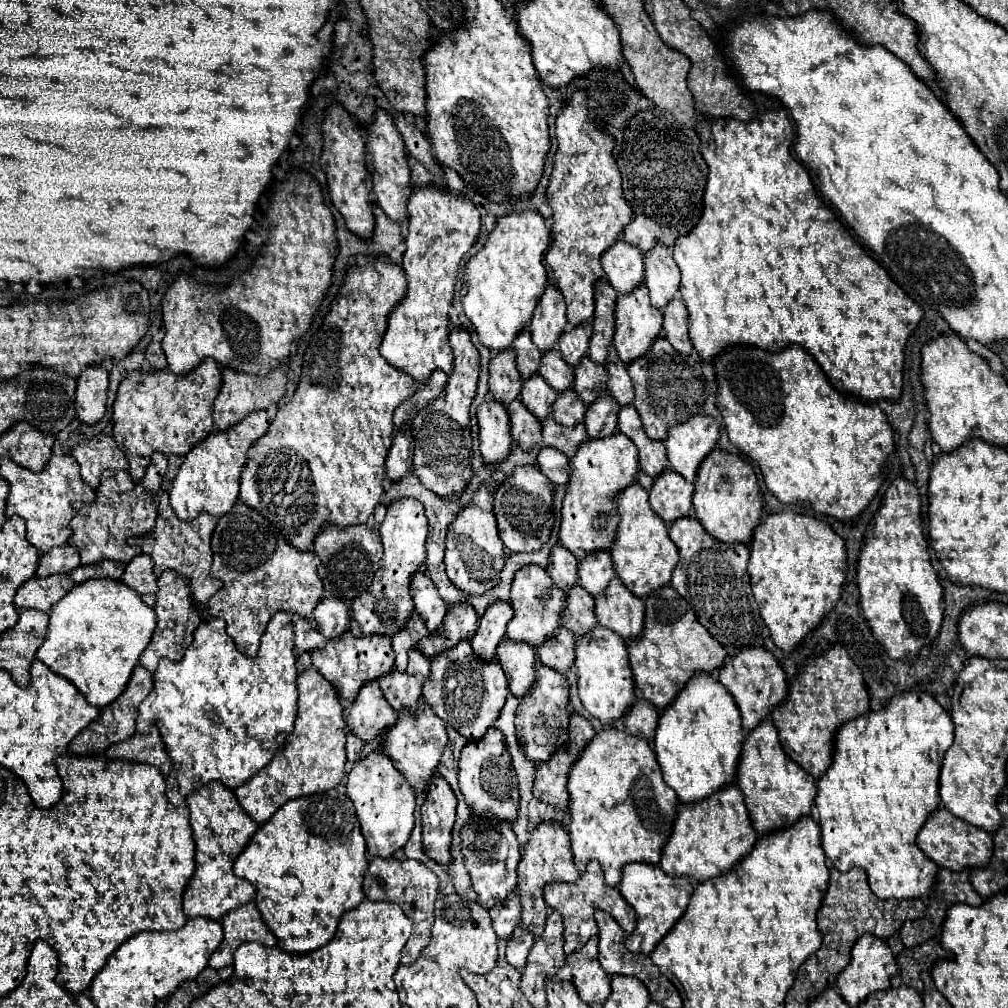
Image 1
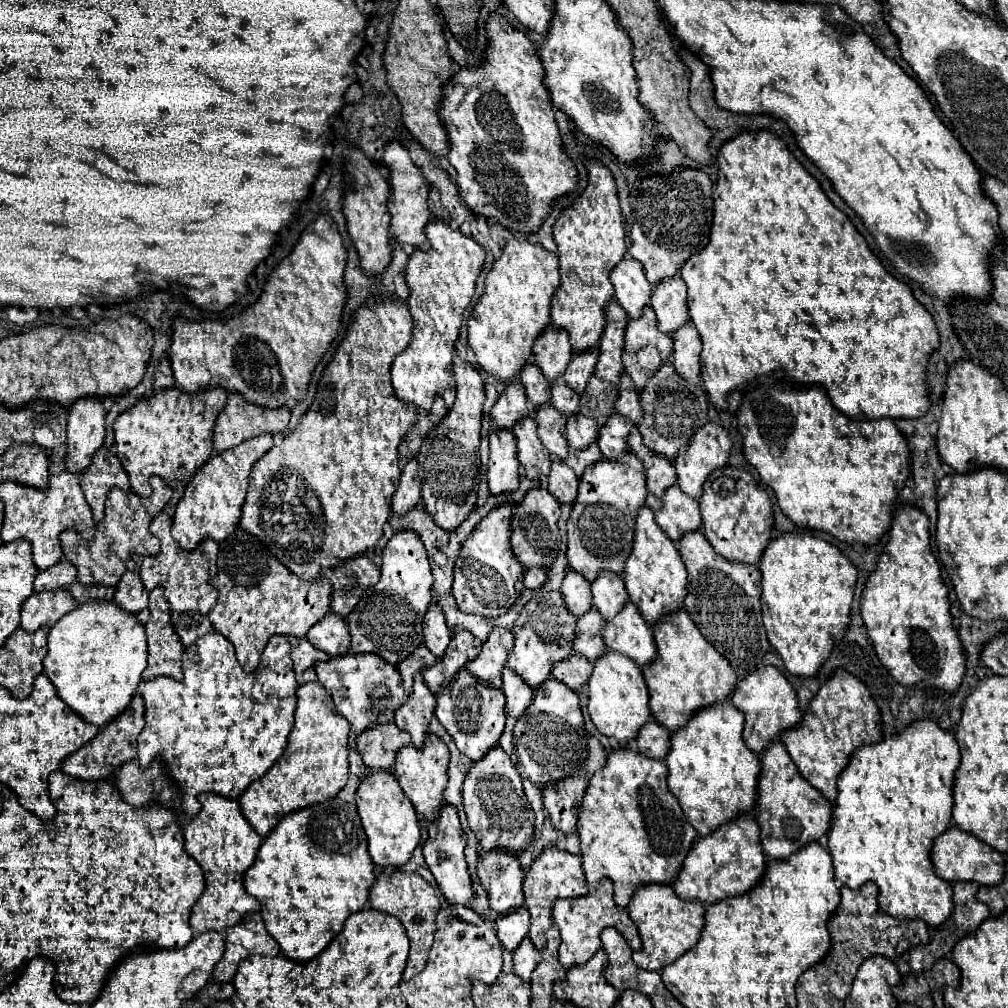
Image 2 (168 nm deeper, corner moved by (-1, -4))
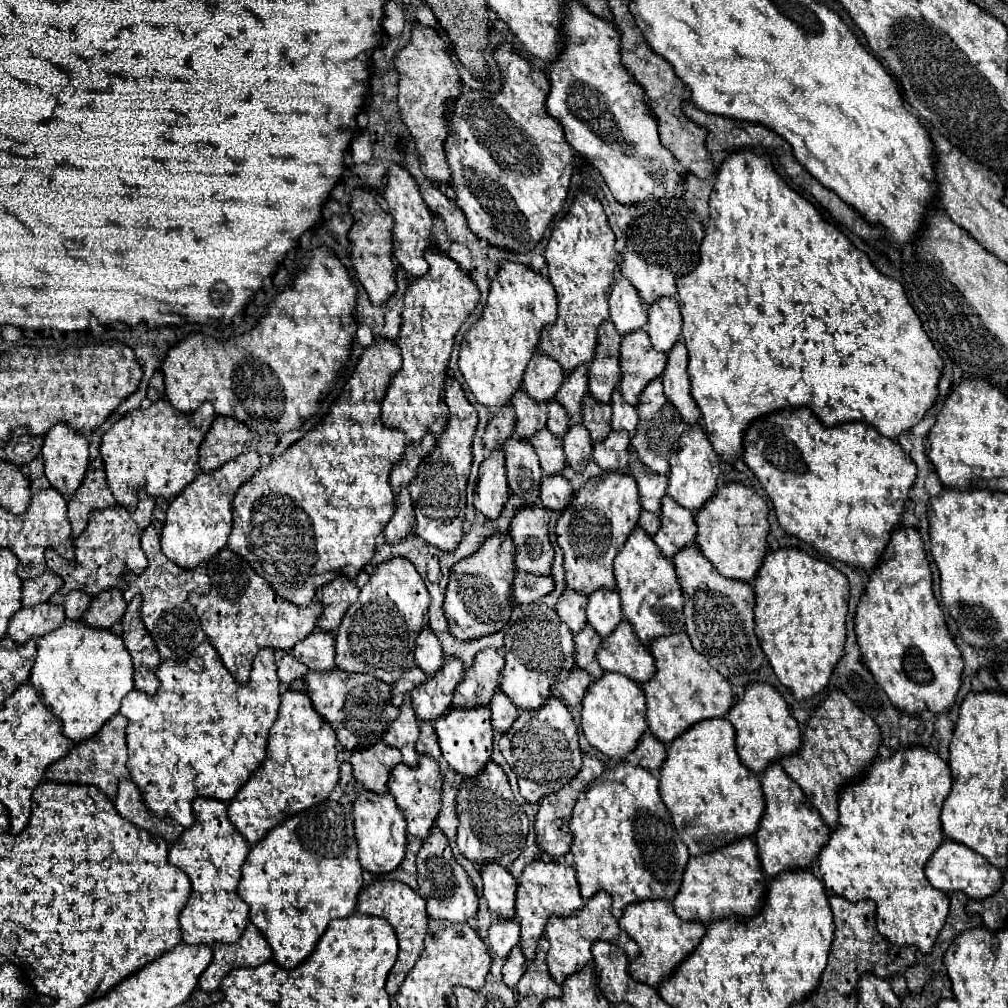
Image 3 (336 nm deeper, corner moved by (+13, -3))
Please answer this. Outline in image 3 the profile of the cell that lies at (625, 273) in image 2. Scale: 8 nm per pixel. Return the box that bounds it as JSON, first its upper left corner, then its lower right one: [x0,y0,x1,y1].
[609,279,647,335]

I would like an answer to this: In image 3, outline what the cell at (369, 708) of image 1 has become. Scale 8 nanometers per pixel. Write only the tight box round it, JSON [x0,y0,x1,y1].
[351,741,401,793]

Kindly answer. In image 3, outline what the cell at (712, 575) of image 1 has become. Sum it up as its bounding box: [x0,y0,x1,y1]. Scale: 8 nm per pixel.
[673,545,765,677]

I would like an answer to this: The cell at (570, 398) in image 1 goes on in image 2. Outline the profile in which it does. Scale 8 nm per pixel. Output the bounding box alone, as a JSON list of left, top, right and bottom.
[565,414,599,450]

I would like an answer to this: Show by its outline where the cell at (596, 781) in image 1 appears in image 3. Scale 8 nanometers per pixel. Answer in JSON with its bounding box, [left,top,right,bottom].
[569,761,689,919]

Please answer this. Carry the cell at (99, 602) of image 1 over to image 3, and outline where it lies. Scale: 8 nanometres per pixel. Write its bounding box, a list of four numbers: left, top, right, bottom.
[29,619,133,743]

